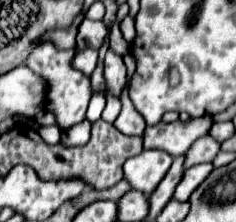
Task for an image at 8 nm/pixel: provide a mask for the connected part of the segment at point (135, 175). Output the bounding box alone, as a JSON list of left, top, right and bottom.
[124,150,172,196]

